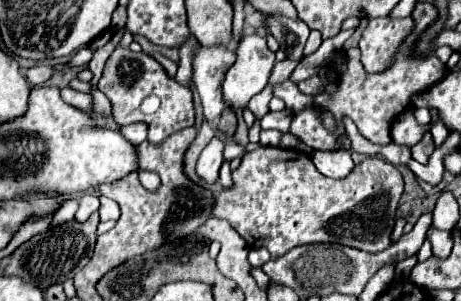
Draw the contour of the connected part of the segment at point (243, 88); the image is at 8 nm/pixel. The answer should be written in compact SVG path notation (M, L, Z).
M244 34L236 46L236 62L224 76L224 100L234 110L246 108L248 100L258 94L274 68L274 52L266 46L266 36Z

